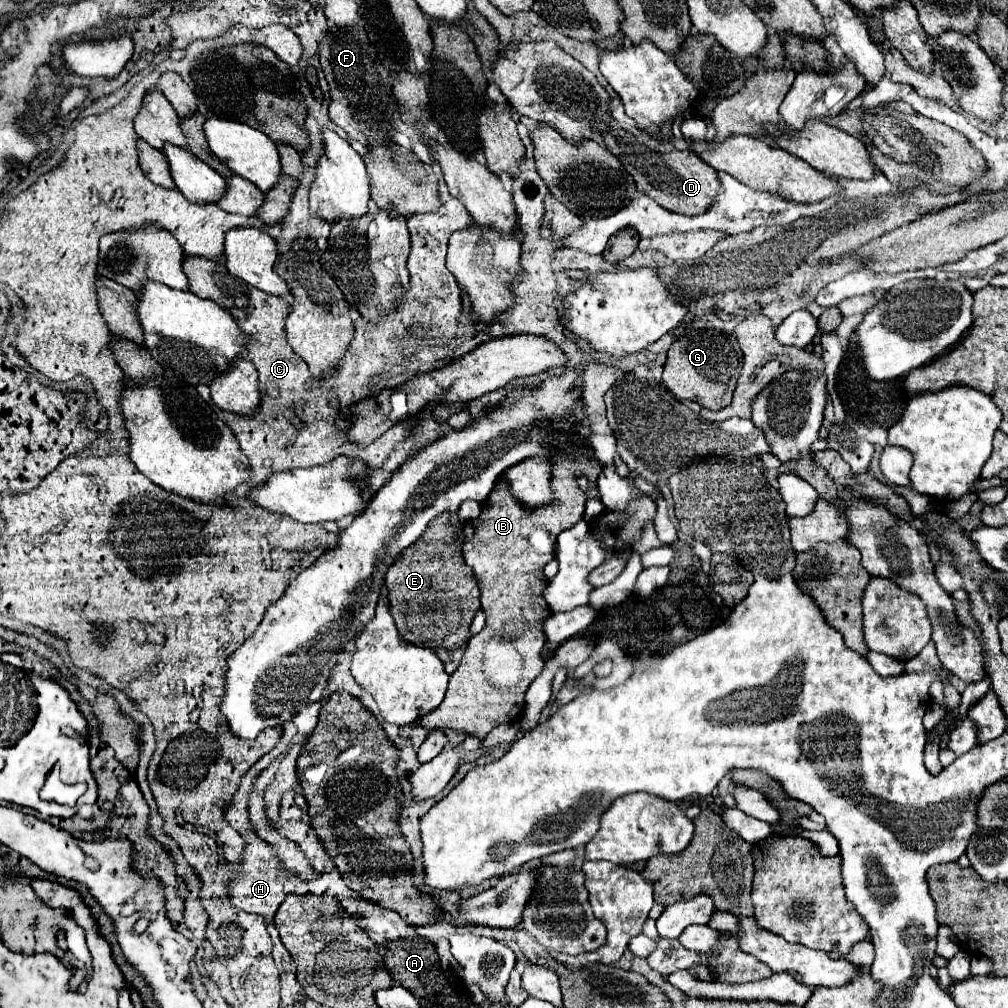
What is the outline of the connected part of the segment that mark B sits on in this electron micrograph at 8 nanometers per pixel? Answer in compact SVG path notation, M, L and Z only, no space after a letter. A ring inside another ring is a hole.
M562 427L558 433L564 433L568 439L560 441L546 455L552 463L556 503L542 505L542 509L524 509L512 497L508 481L500 479L482 503L480 517L464 523L464 559L480 579L486 625L468 641L460 667L450 675L444 701L432 713L420 717L420 725L426 729L450 727L486 737L500 723L512 723L522 715L526 689L544 667L540 653L546 635L542 625L550 617L550 609L544 605L544 585L548 583L544 567L554 557L556 537L584 517L588 497L600 497L598 477L604 471L604 463L594 457L594 447L588 443L584 429ZM580 477L588 477L588 489L580 489Z

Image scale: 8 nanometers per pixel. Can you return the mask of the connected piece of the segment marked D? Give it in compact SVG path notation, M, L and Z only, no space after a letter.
M610 129L608 133L604 133L604 143L608 145L608 151L616 155L634 177L638 191L646 193L668 211L682 215L704 213L704 209L712 205L716 193L720 191L720 179L716 169L712 169L690 151L678 151L670 141L662 141L648 133L632 135L624 129Z

